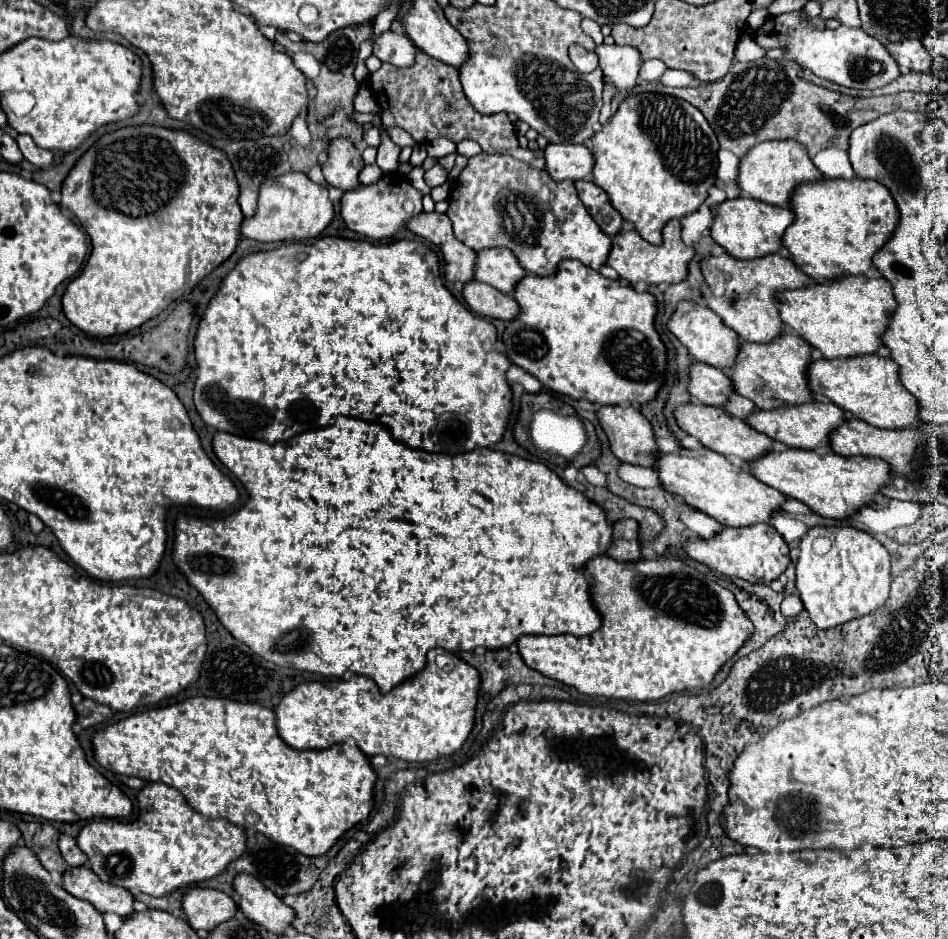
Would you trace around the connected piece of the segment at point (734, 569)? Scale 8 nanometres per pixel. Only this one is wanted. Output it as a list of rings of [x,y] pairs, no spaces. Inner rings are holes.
[[[755,523],[749,527],[723,527],[717,535],[709,539],[689,539],[683,543],[683,551],[707,565],[713,571],[719,571],[729,577],[741,577],[749,583],[771,583],[775,581],[789,565],[789,547],[781,535],[769,523]]]

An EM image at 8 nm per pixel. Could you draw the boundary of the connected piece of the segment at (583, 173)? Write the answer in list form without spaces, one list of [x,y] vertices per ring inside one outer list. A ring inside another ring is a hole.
[[[549,143],[545,149],[545,171],[555,181],[563,179],[587,179],[591,177],[593,157],[585,145],[569,145],[569,143]]]

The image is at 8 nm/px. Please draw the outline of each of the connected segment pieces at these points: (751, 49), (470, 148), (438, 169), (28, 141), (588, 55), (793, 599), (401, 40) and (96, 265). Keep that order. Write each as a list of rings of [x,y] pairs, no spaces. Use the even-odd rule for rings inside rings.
[[[743,33],[737,41],[737,49],[735,49],[735,59],[737,61],[757,61],[765,55],[765,49],[759,49],[759,45],[755,45],[755,41],[751,39],[749,33]]]
[[[465,139],[465,141],[461,141],[461,143],[457,145],[457,153],[465,155],[465,157],[473,157],[473,155],[477,155],[479,151],[481,151],[479,143],[475,143],[475,141],[469,141],[469,139]]]
[[[433,165],[431,169],[425,171],[425,183],[429,187],[437,187],[437,185],[443,185],[447,181],[447,171],[441,167],[441,165]]]
[[[17,135],[15,141],[17,141],[17,145],[19,145],[23,157],[25,157],[29,163],[33,163],[35,167],[43,169],[43,167],[49,167],[49,165],[53,163],[53,153],[47,151],[47,149],[37,147],[31,137],[27,137],[27,135]]]
[[[571,45],[571,49],[569,49],[569,59],[573,61],[573,65],[575,65],[581,73],[591,73],[593,69],[597,69],[597,57],[595,57],[595,53],[583,49],[581,45]]]
[[[787,595],[787,597],[783,599],[783,603],[781,603],[781,613],[783,613],[785,617],[797,617],[801,611],[803,611],[803,603],[801,603],[801,599],[799,599],[797,595]]]
[[[385,31],[381,35],[373,35],[373,55],[383,61],[383,63],[391,63],[395,67],[407,67],[411,65],[411,61],[415,61],[415,45],[411,45],[411,41],[405,37],[405,33],[393,33],[393,31]]]
[[[133,125],[133,127],[121,127],[117,131],[109,131],[101,135],[73,165],[73,169],[67,173],[61,185],[61,205],[67,207],[85,227],[89,239],[91,239],[91,255],[83,267],[83,271],[69,281],[65,293],[63,293],[63,313],[65,317],[83,333],[93,335],[93,337],[111,337],[111,335],[123,335],[147,319],[159,315],[167,305],[171,305],[177,297],[191,293],[191,289],[205,277],[209,275],[217,265],[221,265],[237,247],[239,237],[239,225],[243,221],[241,207],[237,203],[239,197],[239,185],[235,181],[233,169],[229,159],[225,157],[223,151],[211,147],[209,143],[203,143],[195,135],[187,131],[177,131],[177,129],[165,129],[165,127],[155,127],[155,125]]]

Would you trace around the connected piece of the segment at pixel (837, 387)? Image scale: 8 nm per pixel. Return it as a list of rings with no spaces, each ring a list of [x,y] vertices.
[[[857,355],[847,359],[817,359],[807,367],[807,383],[815,395],[825,395],[831,403],[849,411],[853,417],[863,419],[865,423],[881,429],[907,429],[911,425],[919,425],[919,405],[915,397],[901,385],[897,365],[891,359],[883,359],[879,355]]]

